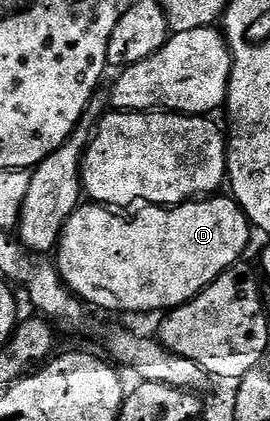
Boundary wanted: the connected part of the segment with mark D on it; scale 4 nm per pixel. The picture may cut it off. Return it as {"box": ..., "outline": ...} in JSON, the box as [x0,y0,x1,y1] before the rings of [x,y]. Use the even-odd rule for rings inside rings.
{"box":[55,195,251,313],"outline":[[[210,195],[204,199],[194,199],[186,201],[183,205],[176,207],[145,207],[138,217],[116,217],[112,208],[99,205],[96,203],[82,204],[71,215],[71,219],[67,219],[67,223],[61,232],[61,239],[57,243],[55,250],[55,264],[57,274],[62,281],[68,285],[71,292],[77,294],[82,301],[90,306],[101,309],[118,309],[121,313],[157,313],[160,309],[164,311],[172,311],[180,308],[181,305],[188,305],[194,301],[196,297],[213,282],[217,281],[221,275],[230,272],[234,268],[233,265],[245,252],[249,249],[249,233],[251,234],[251,226],[249,224],[249,216],[241,210],[241,204],[233,200],[232,196]]]}

